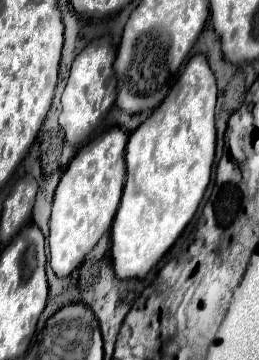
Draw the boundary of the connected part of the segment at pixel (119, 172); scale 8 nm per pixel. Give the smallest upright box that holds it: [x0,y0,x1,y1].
[49,128,129,278]

